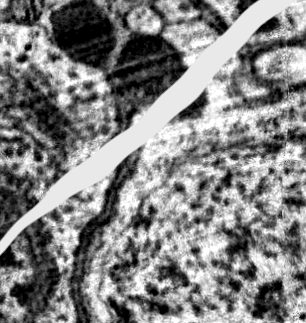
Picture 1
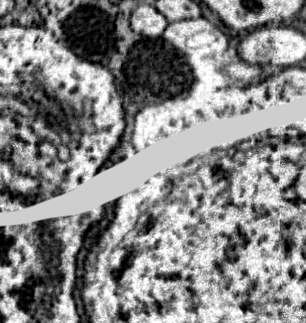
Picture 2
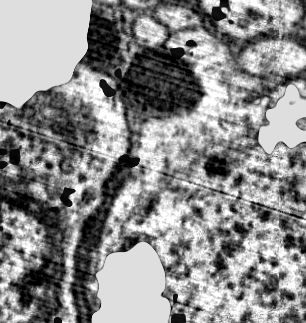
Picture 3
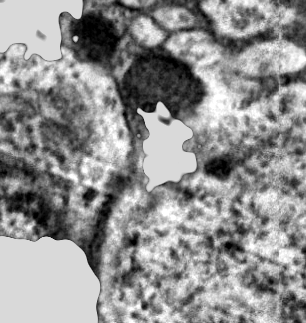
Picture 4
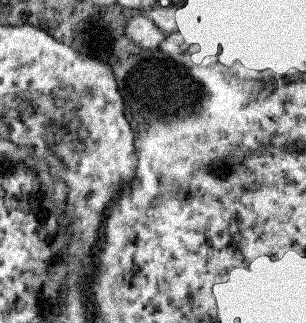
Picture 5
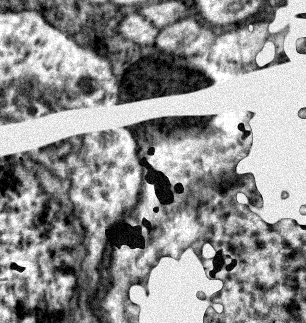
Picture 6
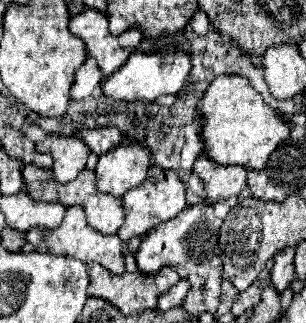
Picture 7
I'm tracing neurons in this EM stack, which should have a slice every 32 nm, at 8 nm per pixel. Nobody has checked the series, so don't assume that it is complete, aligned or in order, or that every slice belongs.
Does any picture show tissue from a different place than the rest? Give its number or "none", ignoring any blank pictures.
7

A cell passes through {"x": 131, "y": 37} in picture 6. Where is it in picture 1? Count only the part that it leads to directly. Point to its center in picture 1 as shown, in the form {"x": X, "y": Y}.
{"x": 143, "y": 22}

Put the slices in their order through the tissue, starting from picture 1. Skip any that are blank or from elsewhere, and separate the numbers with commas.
1, 2, 3, 4, 5, 6

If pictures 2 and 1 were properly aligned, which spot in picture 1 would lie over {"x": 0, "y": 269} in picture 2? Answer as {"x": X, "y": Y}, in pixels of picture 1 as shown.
{"x": 1, "y": 267}

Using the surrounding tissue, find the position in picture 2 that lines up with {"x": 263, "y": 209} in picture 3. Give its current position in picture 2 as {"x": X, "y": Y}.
{"x": 264, "y": 211}

